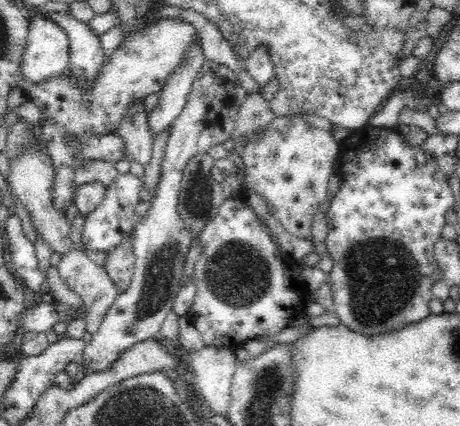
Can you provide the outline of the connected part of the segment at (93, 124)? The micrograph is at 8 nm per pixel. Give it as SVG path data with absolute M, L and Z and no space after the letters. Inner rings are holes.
M181 18L160 19L145 29L137 29L135 33L123 37L107 64L101 65L101 73L93 79L91 89L87 89L85 82L77 82L77 79L63 74L29 88L28 100L33 101L44 114L45 121L33 125L33 136L46 149L55 167L51 204L55 204L57 210L65 212L74 203L79 187L73 181L75 171L87 162L71 154L73 148L64 140L65 137L115 134L133 101L145 100L147 95L162 91L169 75L181 67L196 34L197 28Z

